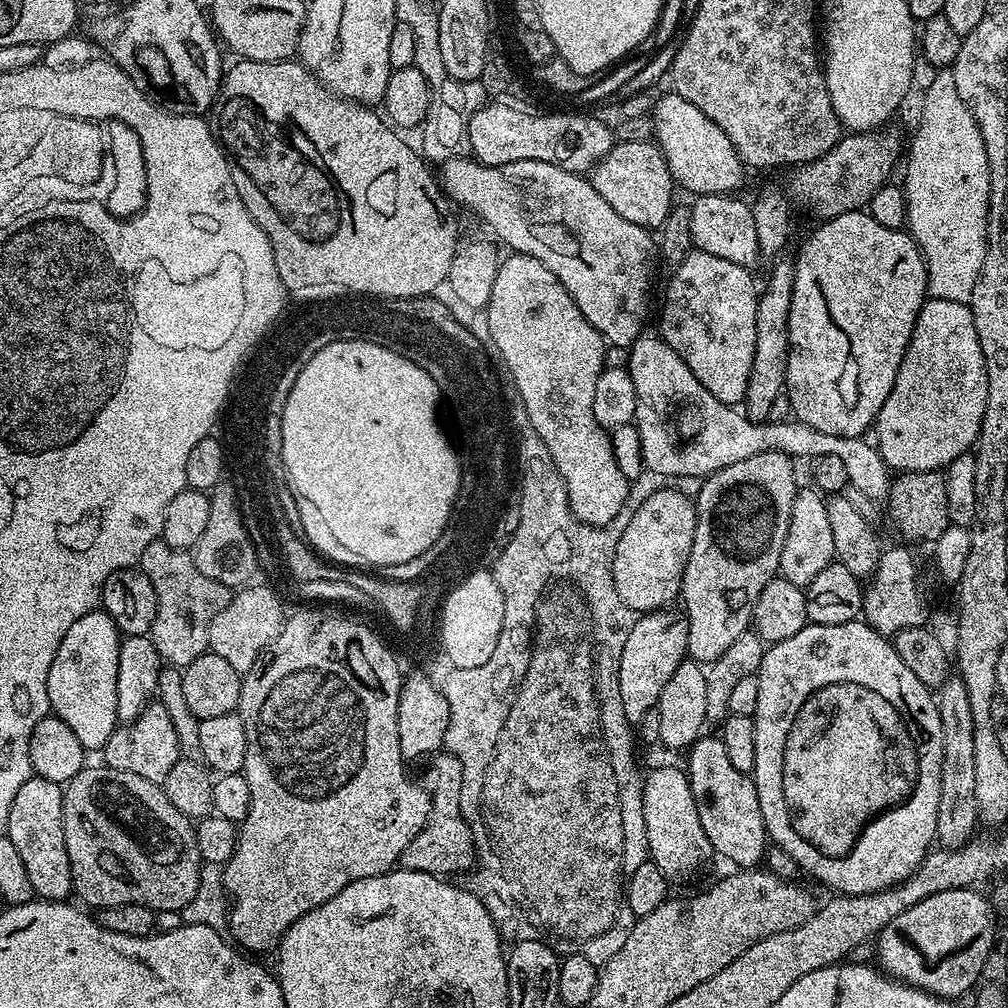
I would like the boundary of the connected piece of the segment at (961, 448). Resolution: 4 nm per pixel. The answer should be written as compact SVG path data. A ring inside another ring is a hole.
M925 299L894 386L874 421L874 443L889 469L897 473L934 472L969 451L982 426L987 381L971 307Z

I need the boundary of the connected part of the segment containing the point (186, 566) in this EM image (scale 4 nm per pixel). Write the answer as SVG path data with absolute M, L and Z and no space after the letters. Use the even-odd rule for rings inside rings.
M164 539L150 542L142 550L139 569L150 578L156 595L156 613L150 633L161 661L172 666L186 666L203 652L209 651L208 627L216 615L232 601L233 589L214 582L198 570L191 551L170 547Z

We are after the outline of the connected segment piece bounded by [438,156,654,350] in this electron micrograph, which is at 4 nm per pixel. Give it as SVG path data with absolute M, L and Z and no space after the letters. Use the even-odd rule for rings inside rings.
M454 156L443 161L439 168L440 186L453 205L461 204L474 215L481 216L492 227L491 235L501 245L509 244L513 253L533 256L547 266L558 282L562 282L578 310L582 310L586 322L590 322L590 326L594 326L594 330L598 330L611 347L612 344L621 350L632 347L632 343L645 331L644 319L648 316L652 254L654 258L654 236L649 229L626 222L622 214L618 214L618 210L614 210L598 190L594 190L591 179L579 172L562 170L562 166L554 166L550 162L523 160L490 166L475 158Z

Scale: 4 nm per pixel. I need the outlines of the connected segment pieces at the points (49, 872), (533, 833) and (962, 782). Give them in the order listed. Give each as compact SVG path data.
M33 774L26 782L22 782L22 790L14 794L14 806L10 806L7 836L14 842L18 855L26 866L26 875L30 877L33 893L42 900L64 902L73 895L72 875L70 874L70 858L66 854L66 838L62 830L62 802L64 789L59 784Z
M528 434L528 437L521 442L520 448L518 447L518 455L519 467L522 469L518 477L520 498L518 526L496 563L490 568L492 577L498 582L498 590L502 590L504 595L502 634L498 634L498 646L494 646L494 654L490 654L490 662L486 662L486 666L452 668L449 671L449 676L445 678L444 684L442 683L444 697L450 706L450 722L444 739L444 748L447 750L441 751L435 757L435 760L437 759L436 789L433 787L430 792L432 812L428 815L426 826L416 835L414 842L410 842L410 846L406 846L406 850L402 850L399 867L448 878L451 877L451 872L466 871L476 856L477 862L480 863L480 869L473 874L470 888L486 906L487 912L491 915L503 939L517 943L528 940L546 941L558 954L578 955L589 958L590 962L594 962L598 966L603 966L611 956L622 948L636 921L626 891L628 879L630 874L634 874L634 870L624 862L624 858L642 858L647 861L649 850L648 848L620 848L620 844L647 844L647 842L620 842L620 840L624 840L624 838L620 838L620 830L646 830L646 824L644 821L618 822L618 818L643 818L643 816L618 816L615 787L610 781L602 778L608 770L606 758L604 760L598 758L598 762L590 762L588 750L582 752L580 748L588 748L590 738L600 739L600 744L602 744L602 742L606 742L604 736L616 736L616 740L626 740L626 734L634 734L626 714L622 710L622 694L618 686L618 666L622 658L622 646L626 646L626 638L630 638L630 630L638 616L630 606L626 606L626 602L622 602L622 598L618 598L618 590L614 590L612 559L614 558L614 550L618 546L621 521L615 519L608 524L599 526L581 522L570 510L566 486L562 482L558 470L553 466L550 454L545 450L544 443L534 434Z
M959 678L945 680L935 689L934 699L942 718L942 766L935 843L941 848L961 848L977 835L980 824L978 798L974 798L974 720L970 715L966 686Z

